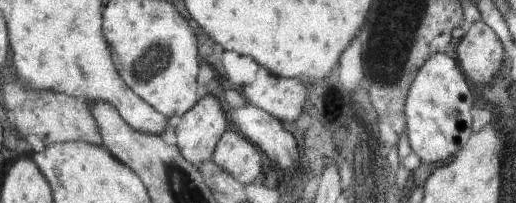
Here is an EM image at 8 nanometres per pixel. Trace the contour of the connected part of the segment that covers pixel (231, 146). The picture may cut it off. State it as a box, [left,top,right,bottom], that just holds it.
[212,127,262,186]

